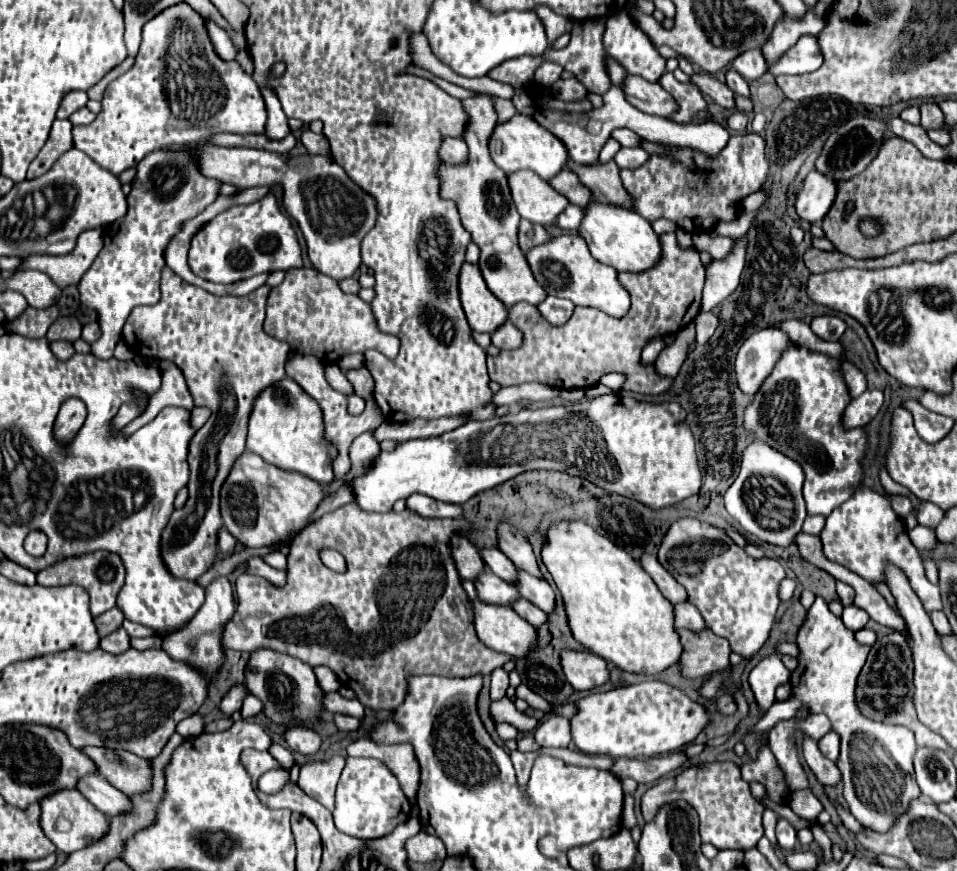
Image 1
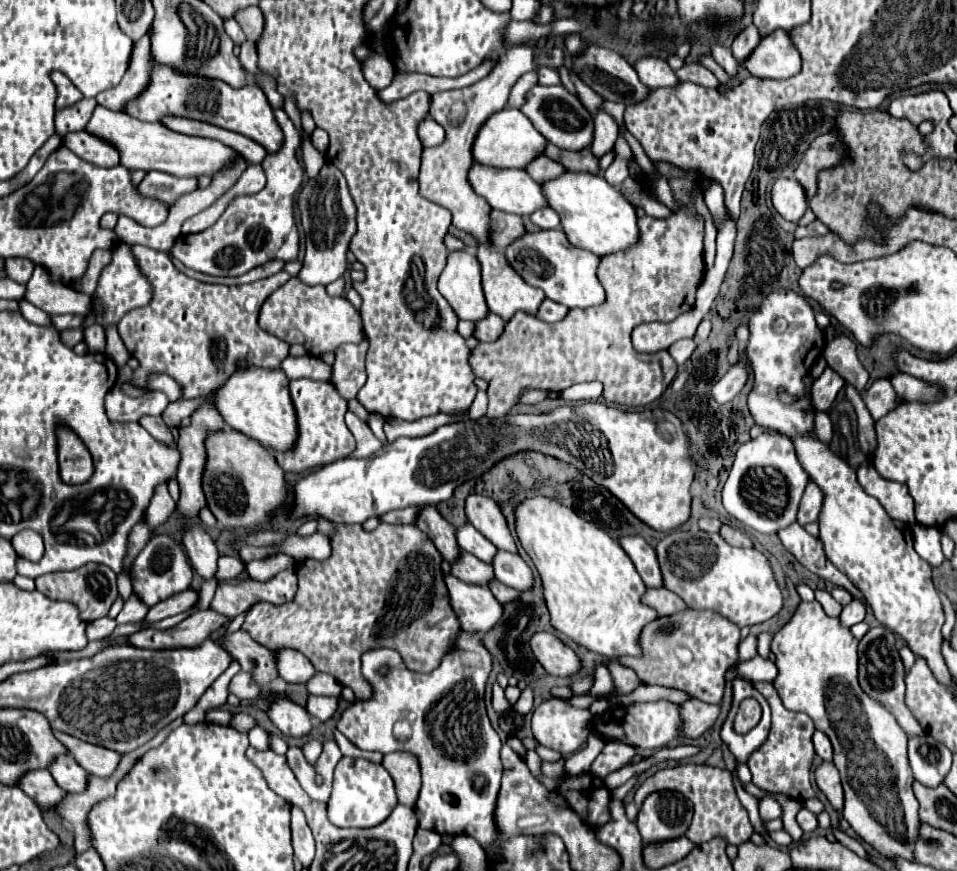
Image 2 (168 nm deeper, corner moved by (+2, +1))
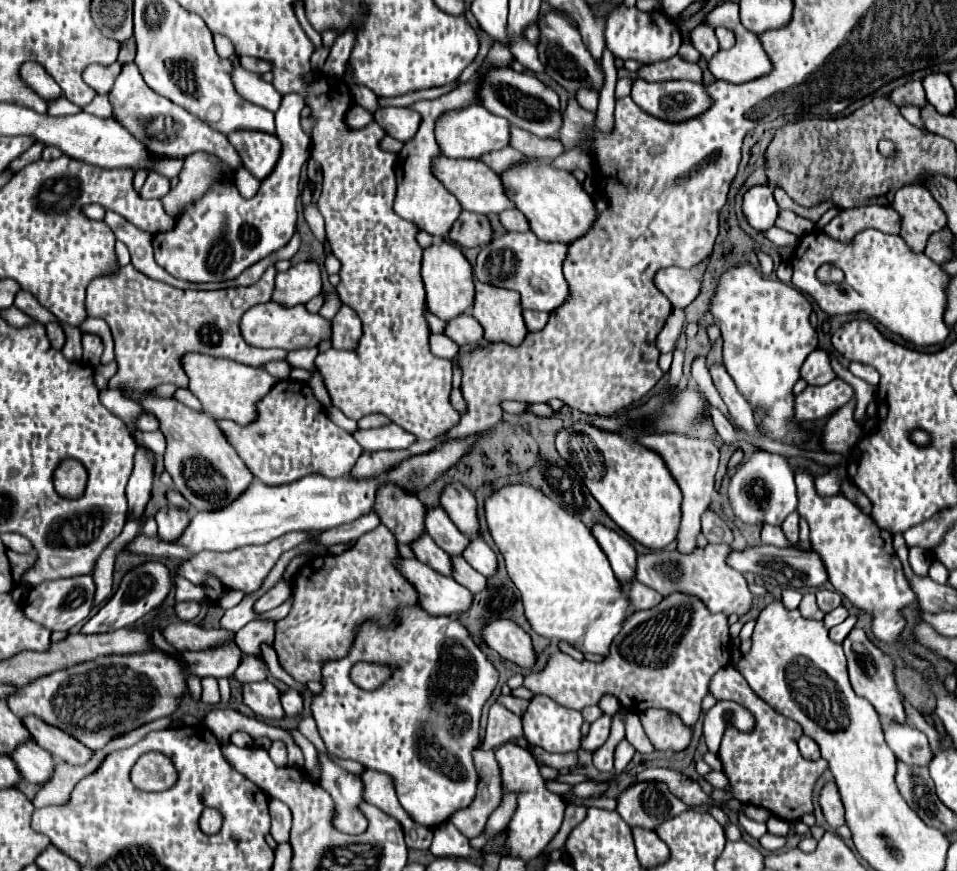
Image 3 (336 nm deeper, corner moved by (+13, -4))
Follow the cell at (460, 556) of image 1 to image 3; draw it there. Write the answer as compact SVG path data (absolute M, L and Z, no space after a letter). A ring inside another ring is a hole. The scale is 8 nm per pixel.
M385 484L379 488L375 512L395 534L399 544L411 546L415 540L419 540L419 536L425 534L427 508L417 496L395 488L395 484Z

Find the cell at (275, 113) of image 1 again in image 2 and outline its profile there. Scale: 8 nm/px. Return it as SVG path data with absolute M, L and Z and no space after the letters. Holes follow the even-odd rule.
M276 109L276 119L286 135L286 143L278 155L266 155L264 171L268 177L266 187L256 195L238 195L234 197L220 219L206 231L196 235L180 235L170 249L170 257L184 263L188 269L206 273L206 275L224 275L238 277L250 269L270 261L294 261L298 255L298 227L294 219L294 197L304 179L304 167L298 159L298 151L304 143L304 137L310 135L304 129L294 127L290 117Z

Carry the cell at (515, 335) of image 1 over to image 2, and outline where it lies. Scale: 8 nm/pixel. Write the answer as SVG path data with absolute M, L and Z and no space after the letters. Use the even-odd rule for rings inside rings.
M490 313L490 315L486 315L484 319L480 319L480 321L476 323L476 327L474 327L474 337L476 337L478 341L494 341L494 339L498 339L498 335L500 335L500 331L502 331L504 325L506 325L506 323L504 323L502 319L498 319L498 315Z

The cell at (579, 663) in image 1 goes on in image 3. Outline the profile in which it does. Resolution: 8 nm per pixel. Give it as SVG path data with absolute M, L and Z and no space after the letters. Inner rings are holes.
M495 620L489 622L483 630L483 636L487 644L499 652L505 660L521 666L521 668L533 668L537 662L537 654L533 648L531 636L519 628L511 620Z

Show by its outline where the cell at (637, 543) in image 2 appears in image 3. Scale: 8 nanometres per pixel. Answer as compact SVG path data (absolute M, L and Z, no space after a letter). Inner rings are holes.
M595 524L591 528L593 536L597 538L599 546L603 548L603 552L607 554L611 568L617 576L619 582L629 584L635 580L635 564L637 564L637 552L631 546L629 540L625 540L621 534L609 530L603 524Z

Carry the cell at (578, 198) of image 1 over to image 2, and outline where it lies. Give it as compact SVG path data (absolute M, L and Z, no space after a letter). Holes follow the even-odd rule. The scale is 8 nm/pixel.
M538 155L534 157L528 165L526 165L526 173L536 181L536 183L546 183L558 175L562 175L566 169L562 167L562 163L552 161L546 155Z

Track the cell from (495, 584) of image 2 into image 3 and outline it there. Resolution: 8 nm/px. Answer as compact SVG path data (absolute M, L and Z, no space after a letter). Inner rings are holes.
M461 556L453 558L453 578L455 578L461 586L465 586L467 590L471 590L473 594L479 594L479 592L483 592L483 588L487 588L487 578L481 576L479 572L475 572L475 570L467 564L467 560L461 558Z

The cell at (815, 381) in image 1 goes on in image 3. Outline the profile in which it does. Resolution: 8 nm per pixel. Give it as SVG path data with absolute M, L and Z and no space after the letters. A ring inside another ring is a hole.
M793 512L785 518L785 522L781 524L785 536L791 540L791 542L797 542L799 540L799 514Z

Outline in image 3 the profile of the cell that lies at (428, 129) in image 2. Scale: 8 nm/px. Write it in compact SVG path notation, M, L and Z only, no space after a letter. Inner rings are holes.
M377 108L375 112L375 122L381 124L381 128L397 138L399 142L407 142L415 138L415 132L419 130L421 116L417 112L411 112L407 108Z

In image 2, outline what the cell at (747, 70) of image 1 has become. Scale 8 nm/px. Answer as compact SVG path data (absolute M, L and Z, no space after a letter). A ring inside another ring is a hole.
M754 25L742 29L732 41L732 53L738 59L738 63L742 63L742 59L746 59L746 55L750 55L750 51L754 51L758 43L760 43L760 33Z

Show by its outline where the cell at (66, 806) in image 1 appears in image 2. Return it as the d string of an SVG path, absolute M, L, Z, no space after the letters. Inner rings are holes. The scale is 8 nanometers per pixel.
M46 769L26 771L22 779L18 779L18 787L28 797L32 797L42 807L42 811L48 811L48 809L54 811L54 803L58 803L58 799L66 795L66 791L58 789L58 785L54 783L52 775Z

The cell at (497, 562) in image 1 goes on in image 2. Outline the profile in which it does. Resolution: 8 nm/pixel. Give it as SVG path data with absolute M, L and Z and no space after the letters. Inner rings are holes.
M464 523L462 527L456 529L456 541L458 541L458 547L462 547L464 551L470 551L472 555L476 555L486 563L490 563L496 553L496 547L470 523Z

